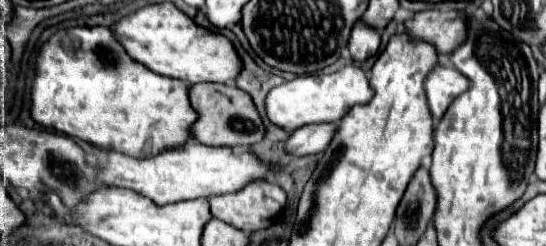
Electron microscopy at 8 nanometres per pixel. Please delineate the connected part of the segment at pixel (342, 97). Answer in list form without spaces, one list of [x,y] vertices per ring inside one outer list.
[[[345,65],[343,69],[329,75],[305,75],[275,87],[267,95],[265,107],[271,123],[287,131],[295,131],[309,123],[339,123],[341,115],[347,115],[349,107],[365,105],[369,103],[369,99],[373,99],[373,89],[369,87],[365,71],[355,65]]]

